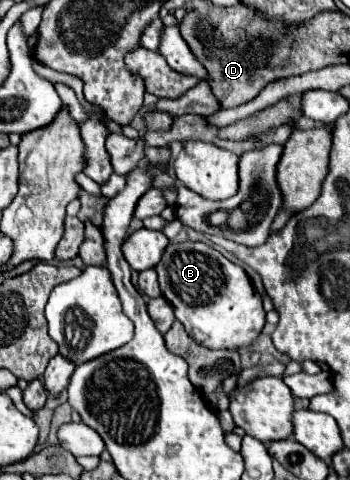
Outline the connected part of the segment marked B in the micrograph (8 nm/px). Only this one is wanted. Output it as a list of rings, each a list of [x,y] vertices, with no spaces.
[[[200,241],[168,243],[154,269],[162,295],[172,303],[176,319],[200,345],[208,349],[238,349],[260,335],[266,323],[262,297],[254,291],[246,271],[214,247]]]

